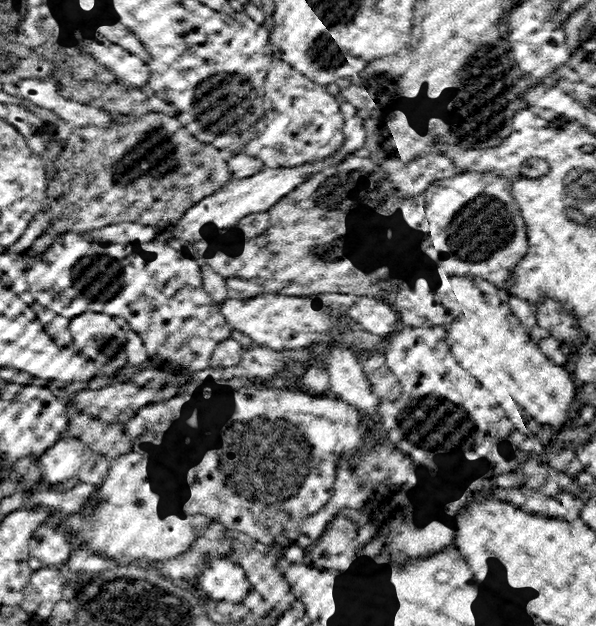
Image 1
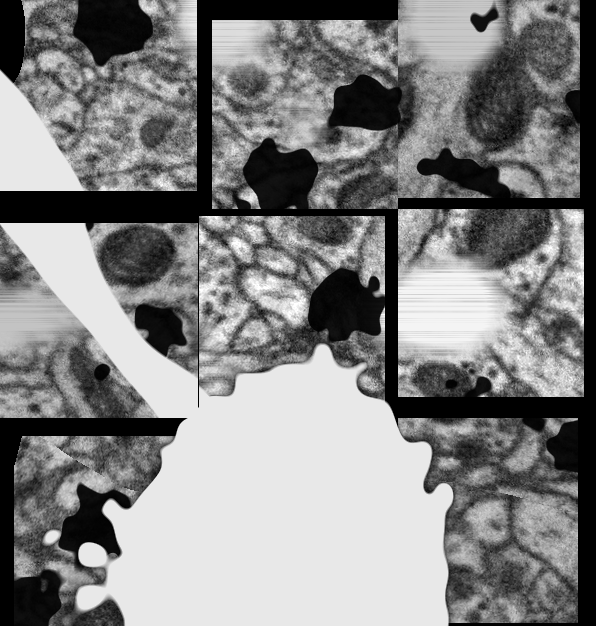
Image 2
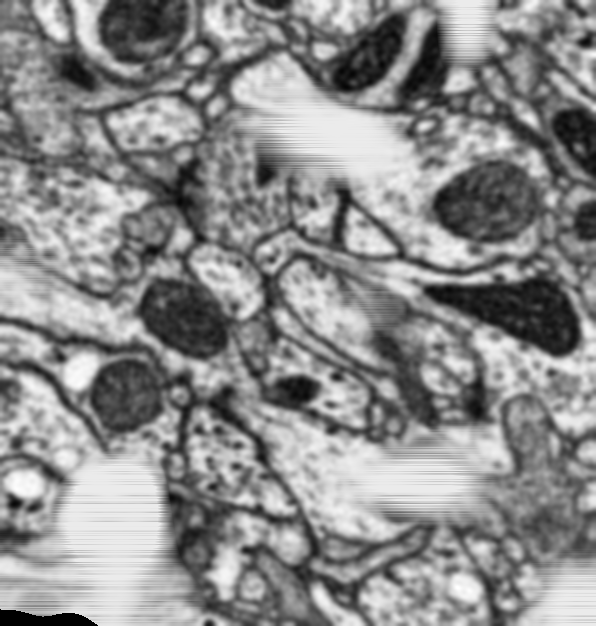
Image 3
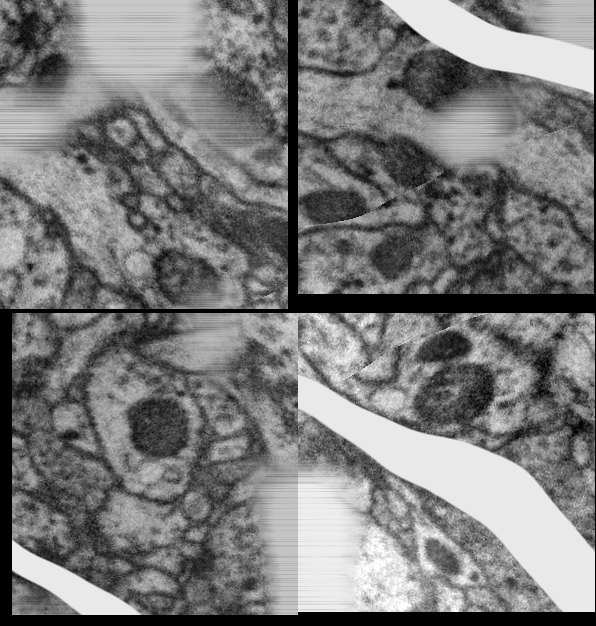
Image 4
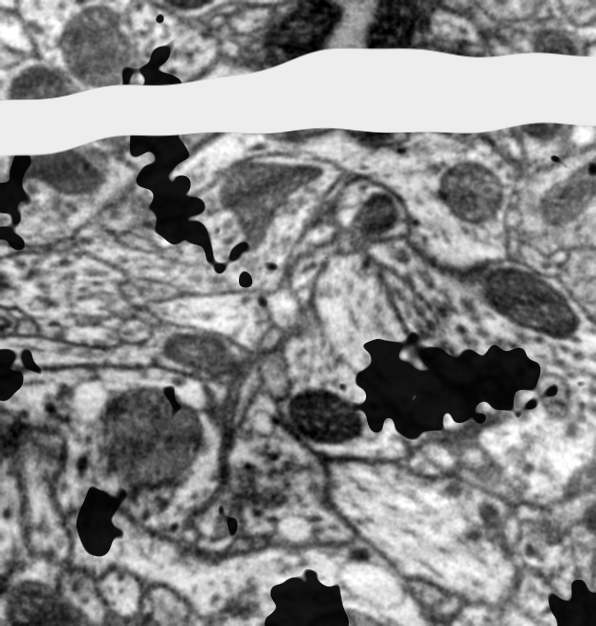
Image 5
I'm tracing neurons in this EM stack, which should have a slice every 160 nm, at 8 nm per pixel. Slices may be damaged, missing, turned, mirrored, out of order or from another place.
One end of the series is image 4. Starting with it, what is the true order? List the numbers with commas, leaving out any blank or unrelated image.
4, 3, 5, 1, 2

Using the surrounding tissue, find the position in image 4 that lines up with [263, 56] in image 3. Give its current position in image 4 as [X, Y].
[268, 451]

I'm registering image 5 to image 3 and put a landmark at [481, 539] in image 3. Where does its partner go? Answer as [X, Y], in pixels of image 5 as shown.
[548, 547]

